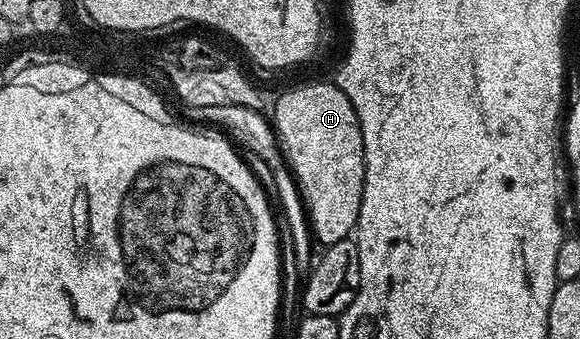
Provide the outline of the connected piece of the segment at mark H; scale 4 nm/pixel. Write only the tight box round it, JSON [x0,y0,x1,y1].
[274,81,364,245]

